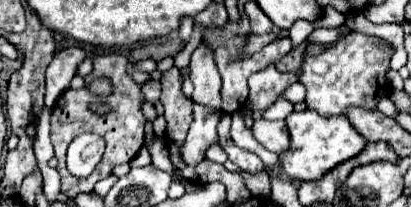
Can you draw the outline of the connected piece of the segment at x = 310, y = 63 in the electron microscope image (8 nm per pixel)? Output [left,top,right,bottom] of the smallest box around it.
[299,33,391,117]

